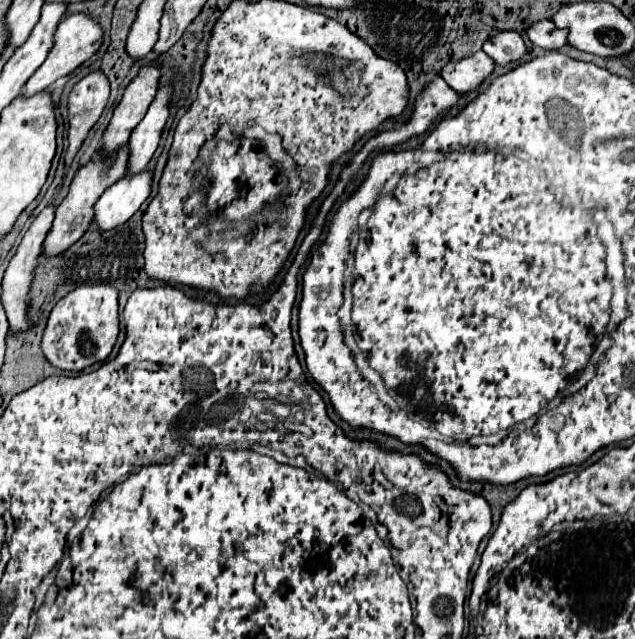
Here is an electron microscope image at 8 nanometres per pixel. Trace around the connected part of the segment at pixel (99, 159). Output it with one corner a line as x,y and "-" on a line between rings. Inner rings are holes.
128,143
122,145
116,153
110,153
108,157
104,157
104,153
98,149
90,161
86,165
82,165
72,183
70,183
70,191
68,195
64,197
64,201
56,207
56,217
54,217
54,225
46,237
46,243
44,243
44,255
52,257
56,253
62,253
64,249
68,249
68,245
76,243
88,229
88,225
92,223
94,219
94,203
98,201
98,197
114,183
118,181
124,173
126,173
126,161
128,161

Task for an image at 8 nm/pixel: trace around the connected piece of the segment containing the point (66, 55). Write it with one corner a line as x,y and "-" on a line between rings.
74,13
74,15
68,15
66,19
62,19
60,23
60,29
56,31
56,43
54,47
50,49
46,61
38,67
38,71
28,79
28,83
24,85
24,93
32,95
32,93
40,93
44,89
50,89
52,83
68,73
72,73
76,67
80,67
86,59
90,59
102,45
102,27
98,21
94,21
90,15
84,15
84,13

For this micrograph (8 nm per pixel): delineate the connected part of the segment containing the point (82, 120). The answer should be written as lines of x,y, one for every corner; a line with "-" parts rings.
94,71
86,75
70,93
68,101
68,113
70,113
70,131
68,131
68,155
66,165
72,163
72,157
80,149
84,137
92,129
92,125
102,115
110,95
108,79
102,75
102,71

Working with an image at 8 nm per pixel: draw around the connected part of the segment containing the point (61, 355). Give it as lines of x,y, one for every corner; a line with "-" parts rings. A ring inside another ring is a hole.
82,285
62,297
52,309
42,337
42,351
54,367
62,371
82,371
112,353
118,331
118,289
112,285

